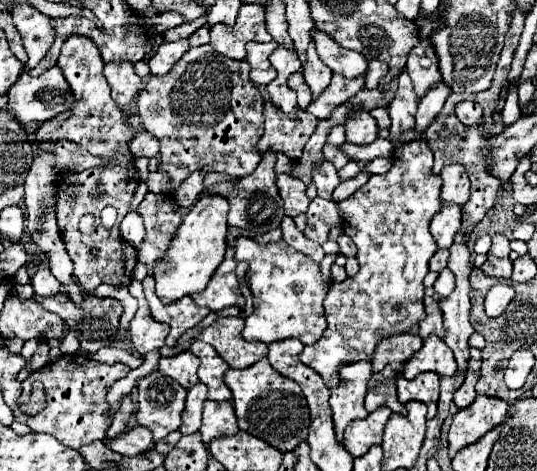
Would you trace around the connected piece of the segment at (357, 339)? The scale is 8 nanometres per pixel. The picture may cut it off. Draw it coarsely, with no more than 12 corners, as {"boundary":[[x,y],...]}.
{"boundary":[[426,140],[338,202],[360,272],[300,360],[328,388],[418,332],[442,178]]}

